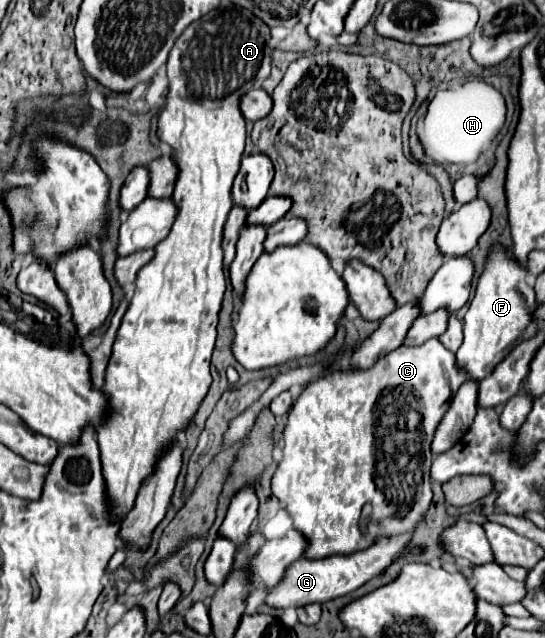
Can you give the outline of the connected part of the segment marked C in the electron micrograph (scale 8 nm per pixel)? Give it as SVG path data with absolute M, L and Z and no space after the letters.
M428 339L424 345L418 347L398 347L396 351L390 351L386 357L378 359L370 369L366 371L356 371L356 369L348 369L348 371L336 371L330 373L326 377L320 377L318 381L312 381L302 395L298 397L298 401L292 405L290 413L288 413L288 423L284 429L284 457L272 477L272 493L284 503L288 515L294 521L294 529L298 533L304 535L306 539L306 549L304 549L304 559L322 559L322 557L330 557L330 555L348 555L354 551L360 551L364 547L370 547L376 537L380 533L386 535L404 535L404 533L412 533L414 527L424 519L426 511L432 505L432 489L430 489L430 465L432 465L432 439L434 439L434 431L438 427L438 423L442 421L444 413L450 407L450 399L454 397L454 393L458 391L458 387L466 381L466 371L462 371L456 363L456 355L452 351L448 351L440 339Z

